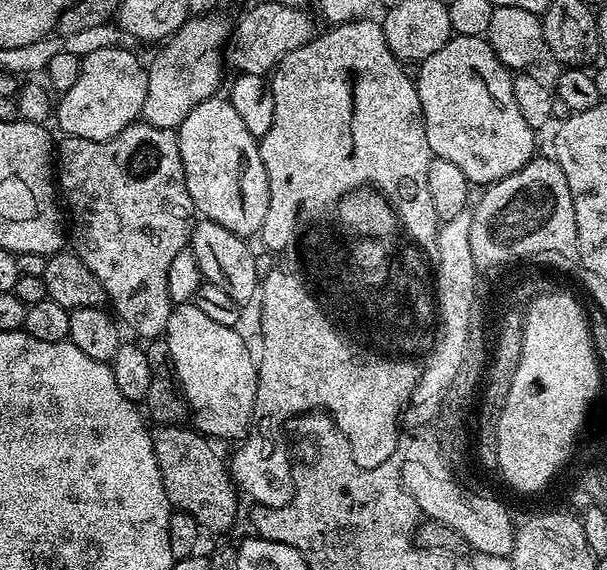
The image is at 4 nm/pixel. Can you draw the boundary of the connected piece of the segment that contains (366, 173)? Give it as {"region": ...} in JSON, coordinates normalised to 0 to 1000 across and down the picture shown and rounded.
{"region":[[[613,32],[578,35],[573,42],[554,42],[540,47],[540,56],[527,54],[516,70],[494,86],[483,88],[473,100],[445,128],[446,156],[450,158],[450,221],[443,221],[443,235],[437,235],[427,246],[427,268],[430,284],[437,291],[437,305],[443,319],[443,375],[437,375],[440,395],[440,425],[445,444],[466,446],[466,428],[479,423],[483,412],[483,389],[496,375],[496,368],[511,365],[532,365],[534,354],[544,354],[549,344],[562,347],[573,337],[588,330],[610,326],[631,339],[644,354],[644,363],[657,379],[657,391],[679,428],[697,439],[715,437],[723,409],[725,386],[720,382],[720,368],[713,368],[713,346],[707,340],[707,291],[713,279],[707,242],[700,242],[700,214],[694,193],[694,172],[684,156],[682,139],[674,132],[666,114],[641,88],[634,74],[631,44],[623,33]]]}

